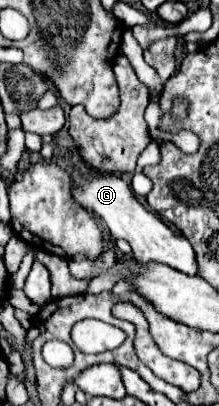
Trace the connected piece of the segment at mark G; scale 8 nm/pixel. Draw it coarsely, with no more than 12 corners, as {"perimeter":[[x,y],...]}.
{"perimeter":[[91,172],[71,196],[139,262],[197,274],[195,252],[119,174]]}

